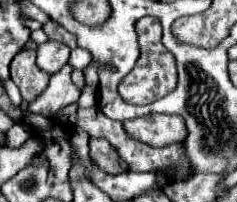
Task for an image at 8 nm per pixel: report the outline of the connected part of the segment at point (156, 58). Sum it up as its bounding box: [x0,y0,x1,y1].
[119,18,177,104]

